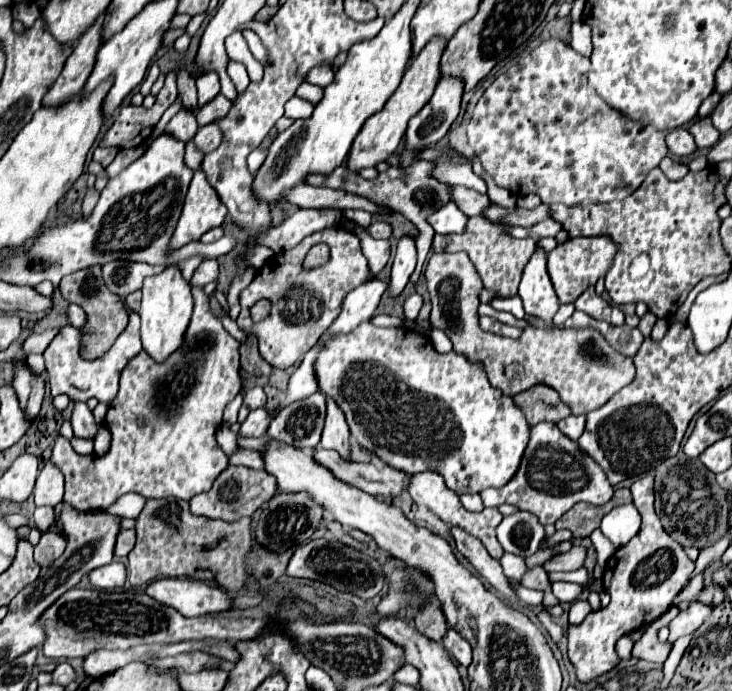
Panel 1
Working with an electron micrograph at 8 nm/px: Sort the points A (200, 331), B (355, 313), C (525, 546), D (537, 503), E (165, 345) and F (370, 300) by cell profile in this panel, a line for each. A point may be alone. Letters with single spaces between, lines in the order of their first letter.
A
B F
C
D
E

